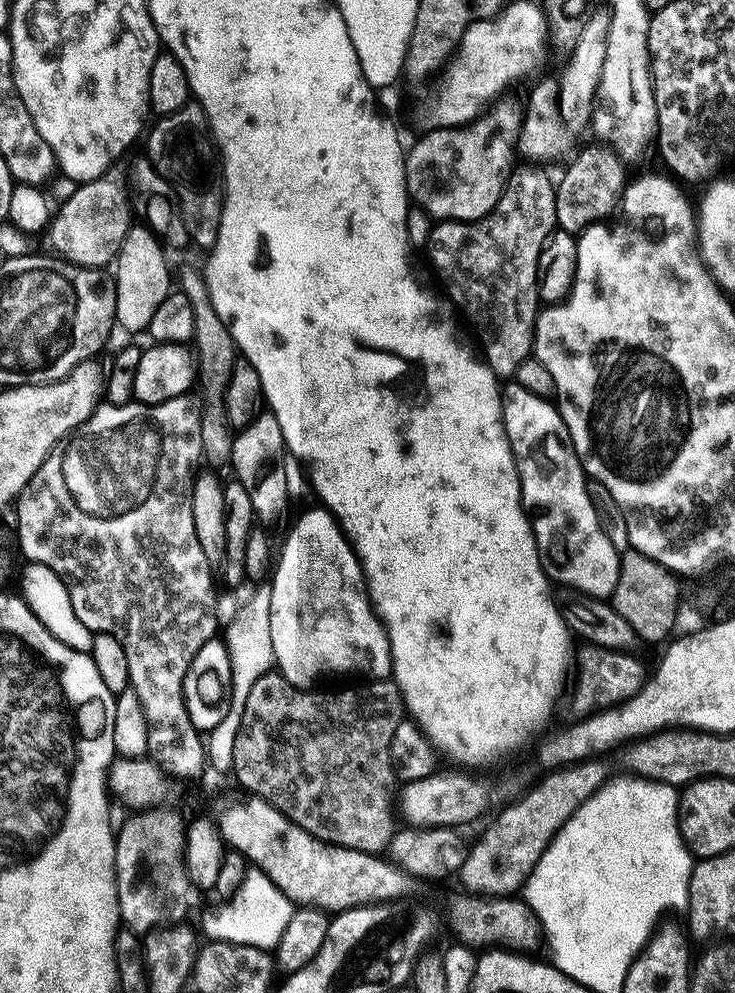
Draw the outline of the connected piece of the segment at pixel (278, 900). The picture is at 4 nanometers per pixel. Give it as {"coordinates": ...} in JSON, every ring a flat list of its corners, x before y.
{"coordinates":[[259,870,249,871,248,876,245,877,245,879,238,886,238,890,232,893,231,896,227,897,223,903,224,905,222,905,221,908,213,914,213,916,208,916,204,920,204,928,206,931,208,931,207,939,212,942,223,942,225,944,245,944,251,948,263,948,265,950,275,949,276,944,282,938,282,930,286,930,286,922,290,922,290,918,292,917,294,911,293,901,288,900,286,898,286,894,282,894,282,890,278,890,278,886,274,886,274,882,270,882,270,878,266,878,266,874]]}

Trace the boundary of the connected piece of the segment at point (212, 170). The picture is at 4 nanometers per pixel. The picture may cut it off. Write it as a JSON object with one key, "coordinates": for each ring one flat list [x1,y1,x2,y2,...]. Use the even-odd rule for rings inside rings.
{"coordinates":[[189,102,182,105,177,112,169,116,159,117,157,124,147,129,148,149,146,155,148,161,158,170,163,180,172,185,172,191,178,197,178,213,185,222,185,233,193,245,211,250,216,244,218,230,222,222,222,210,224,209,224,169,222,157,217,149,216,142,208,126,208,116,200,108,199,104]]}

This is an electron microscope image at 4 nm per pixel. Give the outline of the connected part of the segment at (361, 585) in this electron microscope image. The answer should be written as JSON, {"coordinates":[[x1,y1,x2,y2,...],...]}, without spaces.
{"coordinates":[[315,506,309,512,304,512,296,520,296,525,288,532,288,537,284,540,284,549,279,549,278,559,275,561,273,571,270,576,272,593,270,594,270,642,274,642,274,654,276,655,275,667,280,675,299,688,307,688,315,685,315,680,319,676,328,676,331,672,365,672,372,680,387,680,392,676,392,647,388,641,388,629,380,621,376,614,372,601,368,599,368,586,364,583,364,571,360,568,360,559,356,557,356,551,348,543,348,538,344,531,340,529,335,516,323,506]]}

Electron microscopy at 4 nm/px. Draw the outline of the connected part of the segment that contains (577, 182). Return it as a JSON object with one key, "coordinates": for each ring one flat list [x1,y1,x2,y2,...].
{"coordinates":[[600,142,582,148,575,153,577,156,569,162,564,177,556,184,556,222,561,232,579,234,591,224,603,221,617,209,624,194,626,164,618,153]]}

